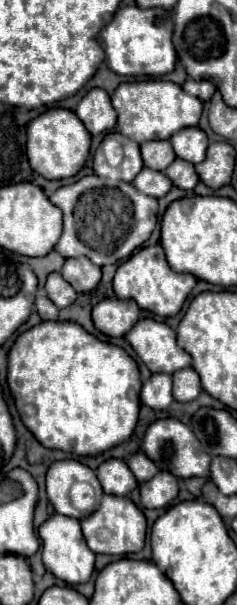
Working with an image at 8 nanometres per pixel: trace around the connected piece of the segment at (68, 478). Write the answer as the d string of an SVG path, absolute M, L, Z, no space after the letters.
M60 460L50 466L50 470L46 474L46 492L48 492L48 500L56 514L70 516L76 520L84 518L84 514L80 510L76 510L68 500L68 490L78 480L88 482L94 488L96 498L100 498L104 494L94 470L80 464L78 460Z

